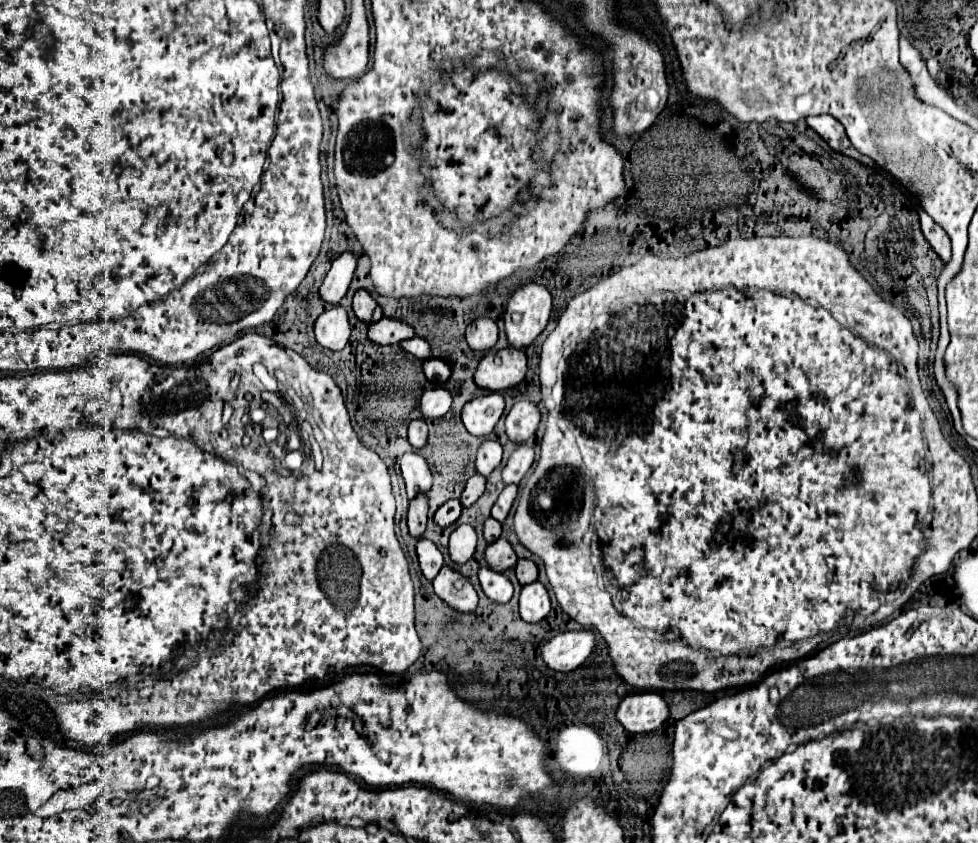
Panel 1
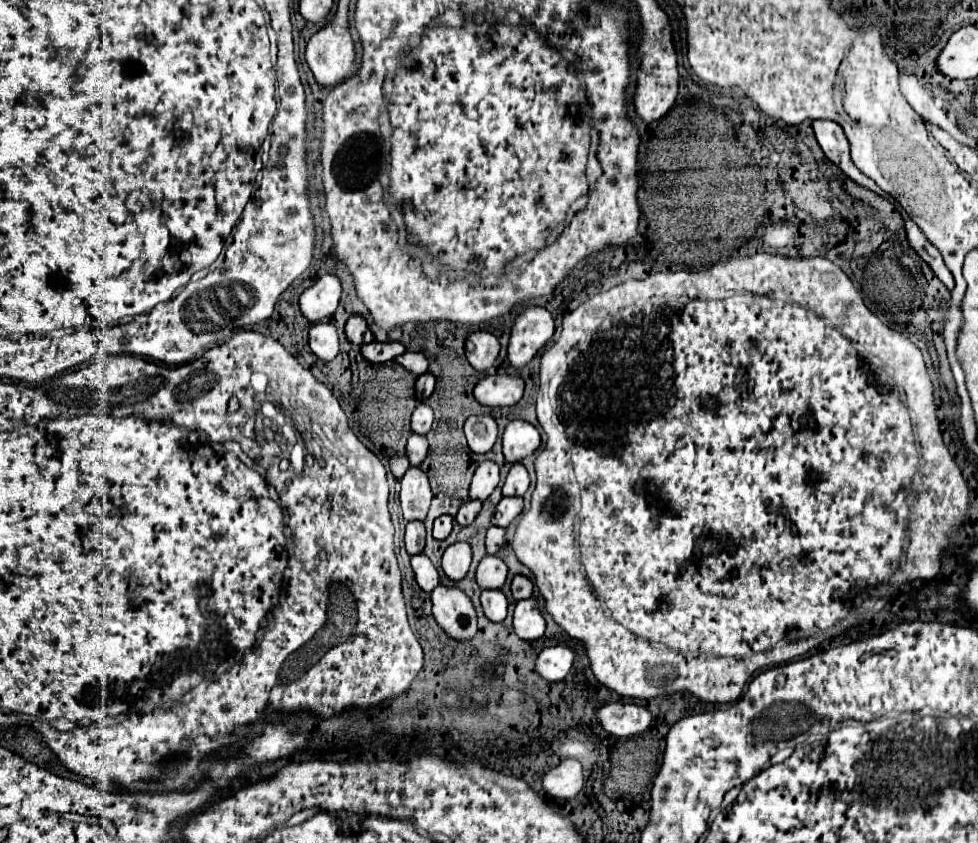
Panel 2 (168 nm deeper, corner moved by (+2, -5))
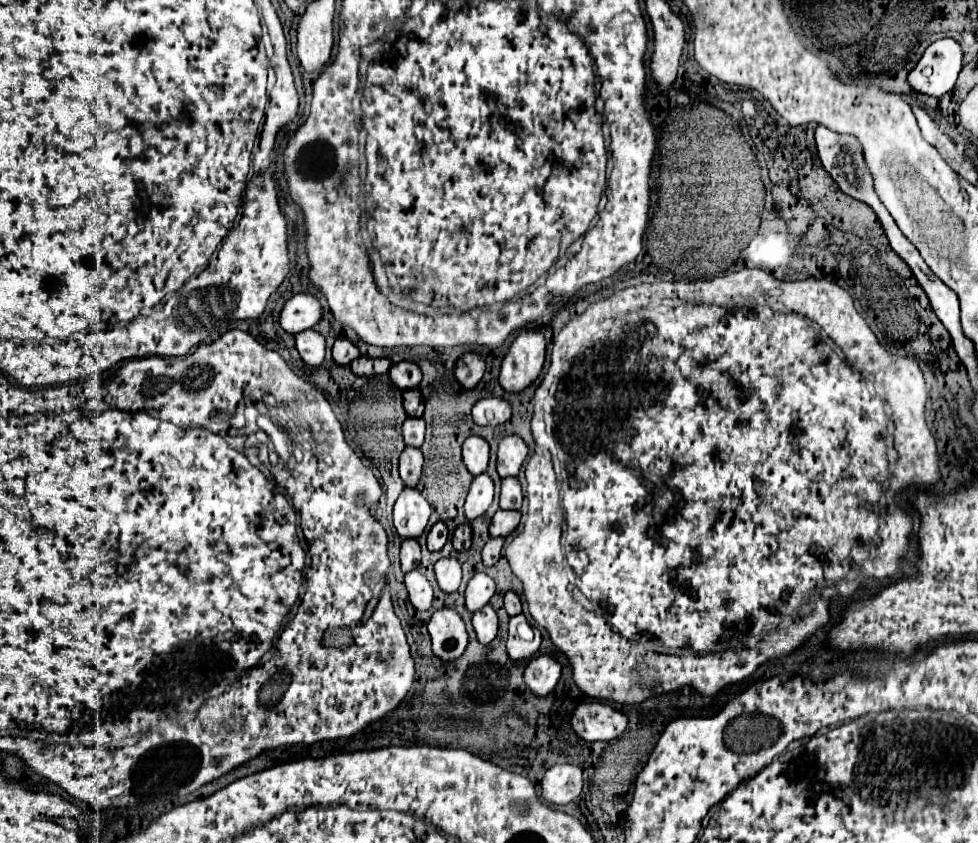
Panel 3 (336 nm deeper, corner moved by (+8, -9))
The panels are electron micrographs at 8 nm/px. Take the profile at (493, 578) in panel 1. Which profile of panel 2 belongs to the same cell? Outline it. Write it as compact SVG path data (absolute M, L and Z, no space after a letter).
M499 589L481 591L481 605L483 605L485 617L493 623L501 623L507 615L507 599Z

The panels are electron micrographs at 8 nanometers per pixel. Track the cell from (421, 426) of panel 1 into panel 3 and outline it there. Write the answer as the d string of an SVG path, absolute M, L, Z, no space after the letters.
M405 447L401 457L399 457L399 475L405 481L407 487L415 487L419 477L421 477L421 467L423 467L423 453L421 449Z

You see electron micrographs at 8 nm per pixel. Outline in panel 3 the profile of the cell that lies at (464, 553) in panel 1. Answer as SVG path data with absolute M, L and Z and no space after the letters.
M445 557L435 563L435 577L445 593L453 593L461 583L461 563L455 557Z

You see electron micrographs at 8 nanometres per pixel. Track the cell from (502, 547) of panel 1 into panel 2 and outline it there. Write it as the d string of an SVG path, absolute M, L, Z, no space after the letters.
M487 555L479 563L475 579L481 589L501 589L507 579L507 565L497 555Z

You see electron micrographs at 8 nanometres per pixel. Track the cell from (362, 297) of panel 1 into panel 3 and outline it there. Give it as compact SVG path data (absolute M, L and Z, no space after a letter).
M339 337L333 345L333 359L339 365L349 365L353 359L359 357L359 349L353 341L349 341L347 337Z

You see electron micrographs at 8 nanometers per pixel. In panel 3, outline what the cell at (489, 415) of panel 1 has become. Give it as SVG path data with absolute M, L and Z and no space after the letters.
M469 435L463 443L463 461L471 475L485 473L489 461L489 445L479 435Z

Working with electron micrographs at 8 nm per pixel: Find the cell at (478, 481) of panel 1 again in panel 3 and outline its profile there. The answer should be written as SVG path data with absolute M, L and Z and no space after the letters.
M469 523L457 525L457 529L453 533L453 547L457 551L463 551L463 549L471 547L471 525Z

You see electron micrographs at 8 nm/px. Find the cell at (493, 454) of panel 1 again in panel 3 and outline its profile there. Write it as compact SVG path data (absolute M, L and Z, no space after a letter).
M487 473L475 475L473 483L469 487L469 493L467 493L467 501L465 501L467 521L481 517L487 511L487 507L491 505L491 501L493 501L493 481L491 481L491 477Z

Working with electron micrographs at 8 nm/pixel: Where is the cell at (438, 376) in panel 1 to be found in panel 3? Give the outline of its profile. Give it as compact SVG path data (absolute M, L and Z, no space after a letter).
M419 389L403 391L403 405L409 417L421 417L423 415L423 397Z

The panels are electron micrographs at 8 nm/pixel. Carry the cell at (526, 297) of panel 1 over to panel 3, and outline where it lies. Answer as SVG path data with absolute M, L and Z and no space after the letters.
M537 329L521 331L515 337L499 373L499 383L505 391L521 391L539 377L545 363L545 345L545 335Z

